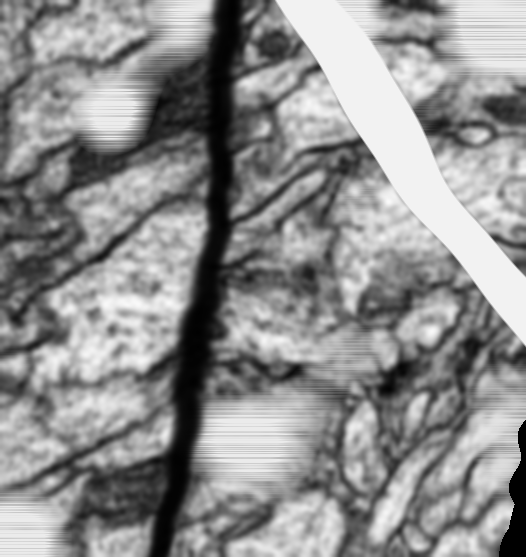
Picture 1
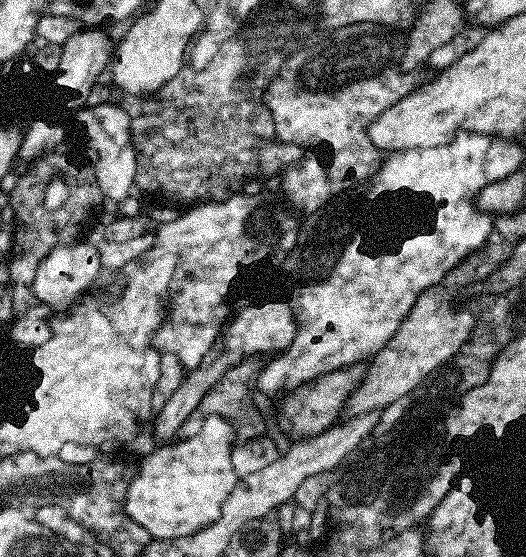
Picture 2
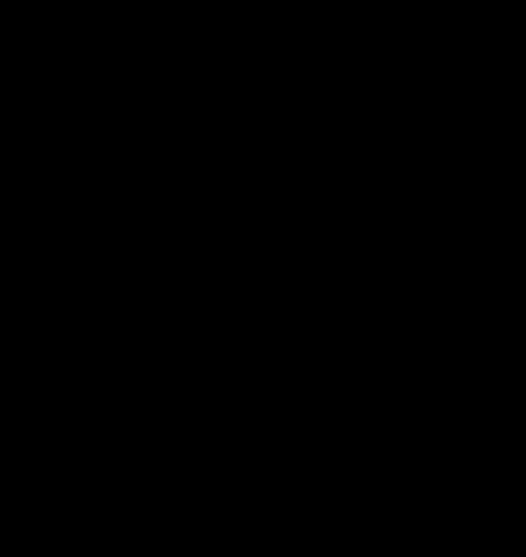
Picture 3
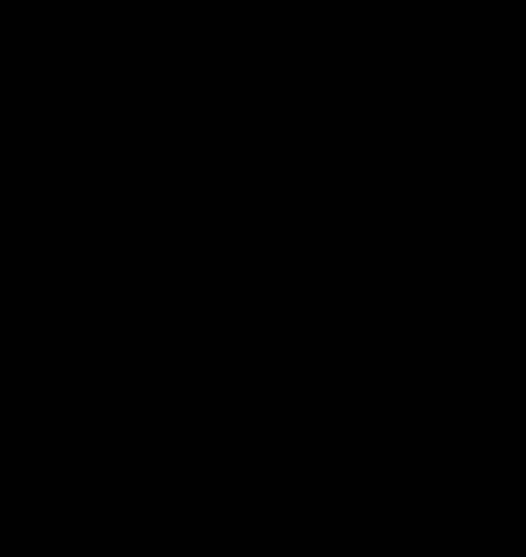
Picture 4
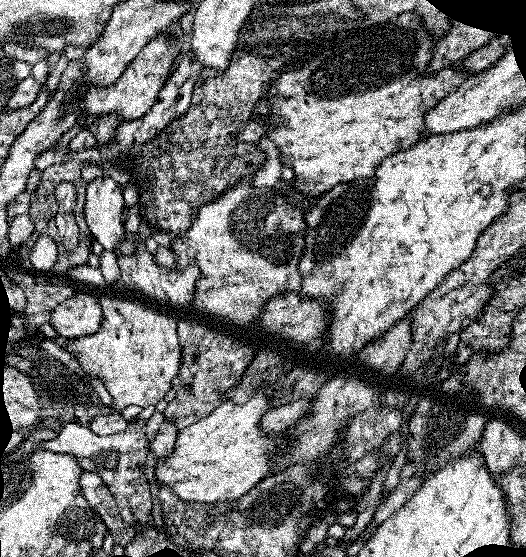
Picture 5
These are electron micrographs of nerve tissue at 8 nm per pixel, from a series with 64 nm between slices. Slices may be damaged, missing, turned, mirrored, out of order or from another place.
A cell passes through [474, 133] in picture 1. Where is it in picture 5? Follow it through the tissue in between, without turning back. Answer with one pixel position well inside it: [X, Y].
[112, 424]

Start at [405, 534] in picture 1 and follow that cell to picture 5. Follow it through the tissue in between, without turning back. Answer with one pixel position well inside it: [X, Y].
[26, 94]

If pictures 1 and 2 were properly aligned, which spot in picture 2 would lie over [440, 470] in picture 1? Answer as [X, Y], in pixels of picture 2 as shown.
[6, 142]

